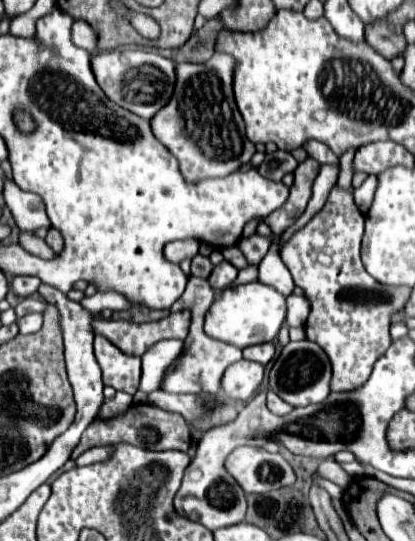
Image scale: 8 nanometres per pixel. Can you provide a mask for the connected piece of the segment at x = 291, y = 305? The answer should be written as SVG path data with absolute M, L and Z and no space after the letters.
M290 295L286 299L286 323L294 325L294 327L302 327L308 319L310 313L310 303L306 297L298 297L298 295Z

